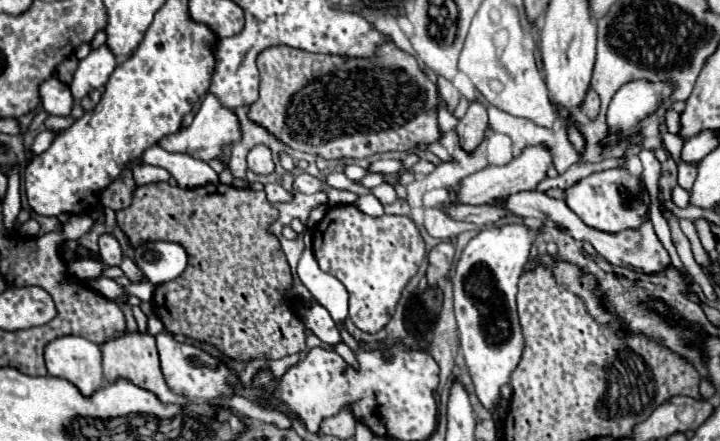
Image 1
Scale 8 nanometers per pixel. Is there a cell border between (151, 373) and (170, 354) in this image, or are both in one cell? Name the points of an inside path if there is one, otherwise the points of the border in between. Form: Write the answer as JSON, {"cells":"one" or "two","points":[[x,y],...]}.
{"cells":"two","points":[[155,336],[160,366],[167,387],[173,393],[186,397],[191,401]]}

